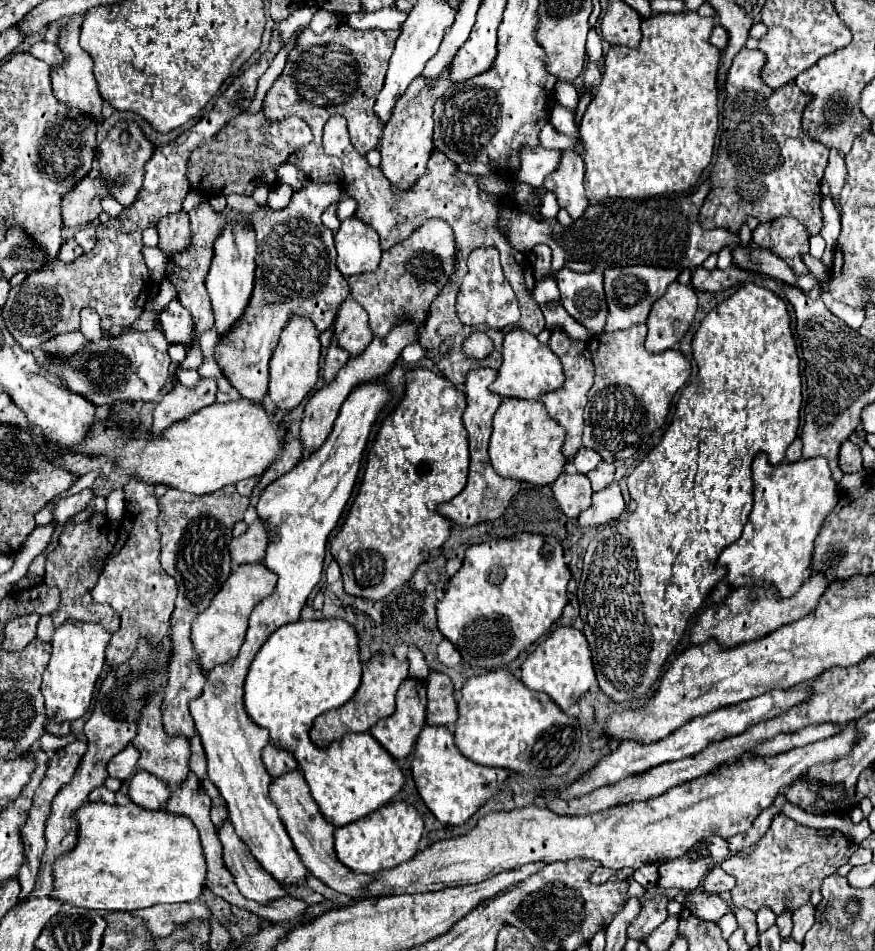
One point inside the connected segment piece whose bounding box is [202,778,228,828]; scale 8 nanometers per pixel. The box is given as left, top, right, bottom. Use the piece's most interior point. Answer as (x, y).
(219, 813)

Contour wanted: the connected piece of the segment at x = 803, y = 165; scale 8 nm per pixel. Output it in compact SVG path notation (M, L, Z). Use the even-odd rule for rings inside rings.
M742 48L738 56L732 60L726 78L726 100L718 158L710 172L710 192L700 208L698 222L704 230L724 228L730 234L740 234L740 228L746 224L748 216L754 216L760 224L772 222L780 216L792 216L806 226L810 236L814 236L822 228L820 182L824 176L824 168L828 164L828 148L820 142L810 140L802 132L800 120L804 106L810 102L808 94L800 92L800 88L794 84L788 84L778 90L766 86L766 82L762 80L764 64L766 54L748 48Z

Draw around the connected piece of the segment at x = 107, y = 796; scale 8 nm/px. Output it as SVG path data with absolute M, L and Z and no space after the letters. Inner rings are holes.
M100 786L96 788L90 796L88 796L90 802L106 802L106 804L114 804L114 792L110 792L106 786Z

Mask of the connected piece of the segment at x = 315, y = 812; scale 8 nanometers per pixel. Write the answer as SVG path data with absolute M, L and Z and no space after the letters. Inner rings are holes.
M294 770L290 774L274 778L270 784L270 798L276 802L280 818L284 820L284 826L286 826L292 842L294 842L294 848L300 854L304 866L310 870L310 874L340 894L346 894L346 896L356 898L356 900L360 900L360 898L366 900L368 894L364 894L364 892L368 892L368 886L372 884L372 876L356 874L356 872L348 870L336 858L334 844L332 844L334 842L334 826L320 814L320 808L310 798L310 790L308 790L304 776L298 770Z

